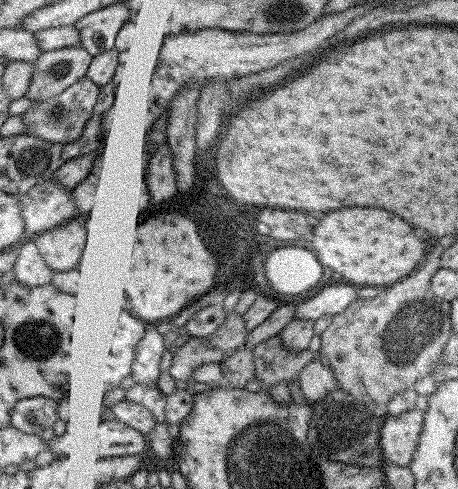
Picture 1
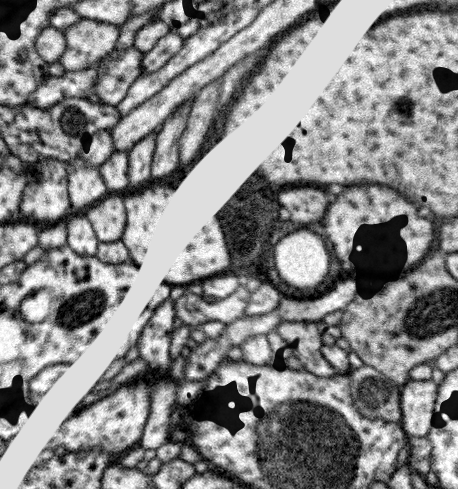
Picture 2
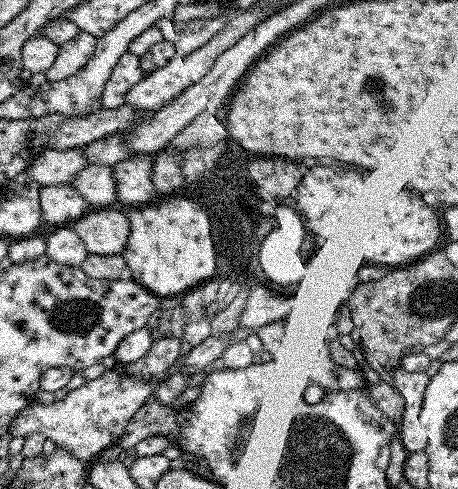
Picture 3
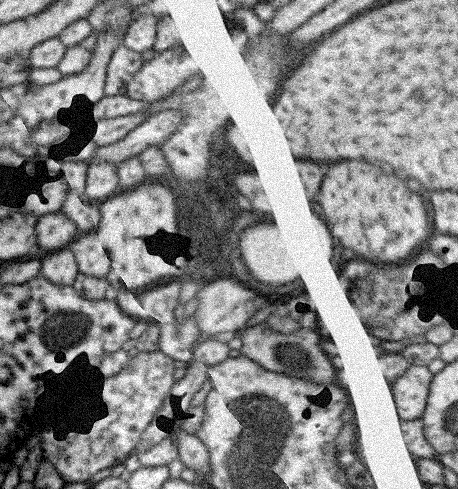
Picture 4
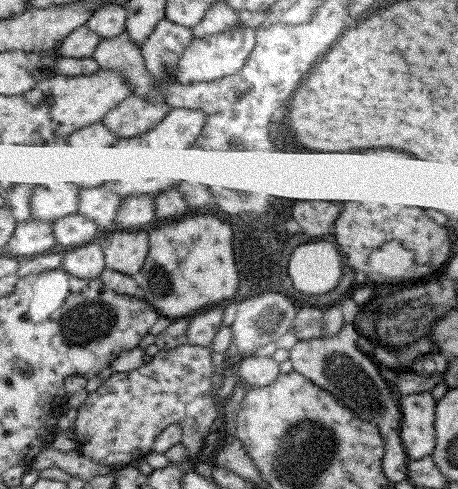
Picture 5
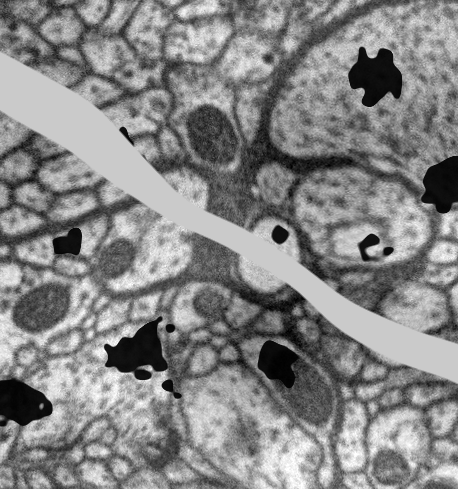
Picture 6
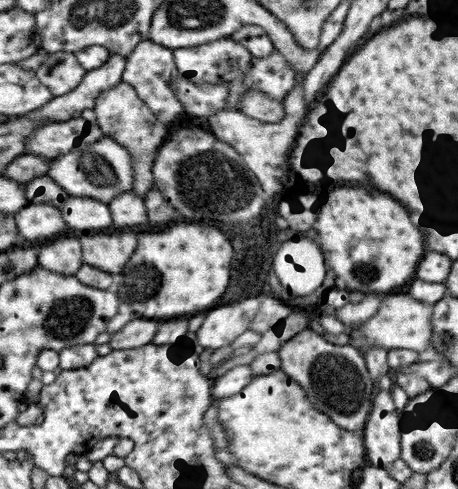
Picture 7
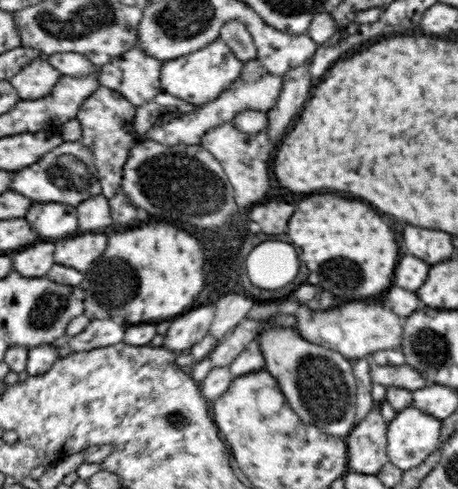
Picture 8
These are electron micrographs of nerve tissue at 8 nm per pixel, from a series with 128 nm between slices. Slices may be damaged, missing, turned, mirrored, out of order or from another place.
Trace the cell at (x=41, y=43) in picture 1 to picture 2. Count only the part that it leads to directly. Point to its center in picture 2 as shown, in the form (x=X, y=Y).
(x=111, y=7)

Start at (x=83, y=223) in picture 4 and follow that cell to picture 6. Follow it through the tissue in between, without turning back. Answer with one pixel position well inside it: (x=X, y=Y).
(x=29, y=194)

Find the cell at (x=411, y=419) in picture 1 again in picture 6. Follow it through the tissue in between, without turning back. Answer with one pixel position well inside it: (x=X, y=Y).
(x=349, y=447)

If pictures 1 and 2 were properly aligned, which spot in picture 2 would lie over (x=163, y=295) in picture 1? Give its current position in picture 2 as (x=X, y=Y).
(x=186, y=261)

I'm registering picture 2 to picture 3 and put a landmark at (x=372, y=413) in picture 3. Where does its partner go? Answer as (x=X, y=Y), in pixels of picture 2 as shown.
(x=369, y=403)

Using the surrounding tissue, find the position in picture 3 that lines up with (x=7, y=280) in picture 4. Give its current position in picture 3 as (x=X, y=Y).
(x=6, y=263)

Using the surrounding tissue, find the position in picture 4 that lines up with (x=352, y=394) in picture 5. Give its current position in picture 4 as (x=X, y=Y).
(x=301, y=380)

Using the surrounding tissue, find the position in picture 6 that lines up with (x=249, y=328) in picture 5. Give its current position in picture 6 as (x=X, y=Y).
(x=196, y=306)

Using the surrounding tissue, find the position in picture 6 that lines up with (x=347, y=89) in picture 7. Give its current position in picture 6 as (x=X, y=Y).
(x=343, y=58)

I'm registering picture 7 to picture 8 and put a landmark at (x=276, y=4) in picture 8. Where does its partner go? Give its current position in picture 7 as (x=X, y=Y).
(x=297, y=10)

